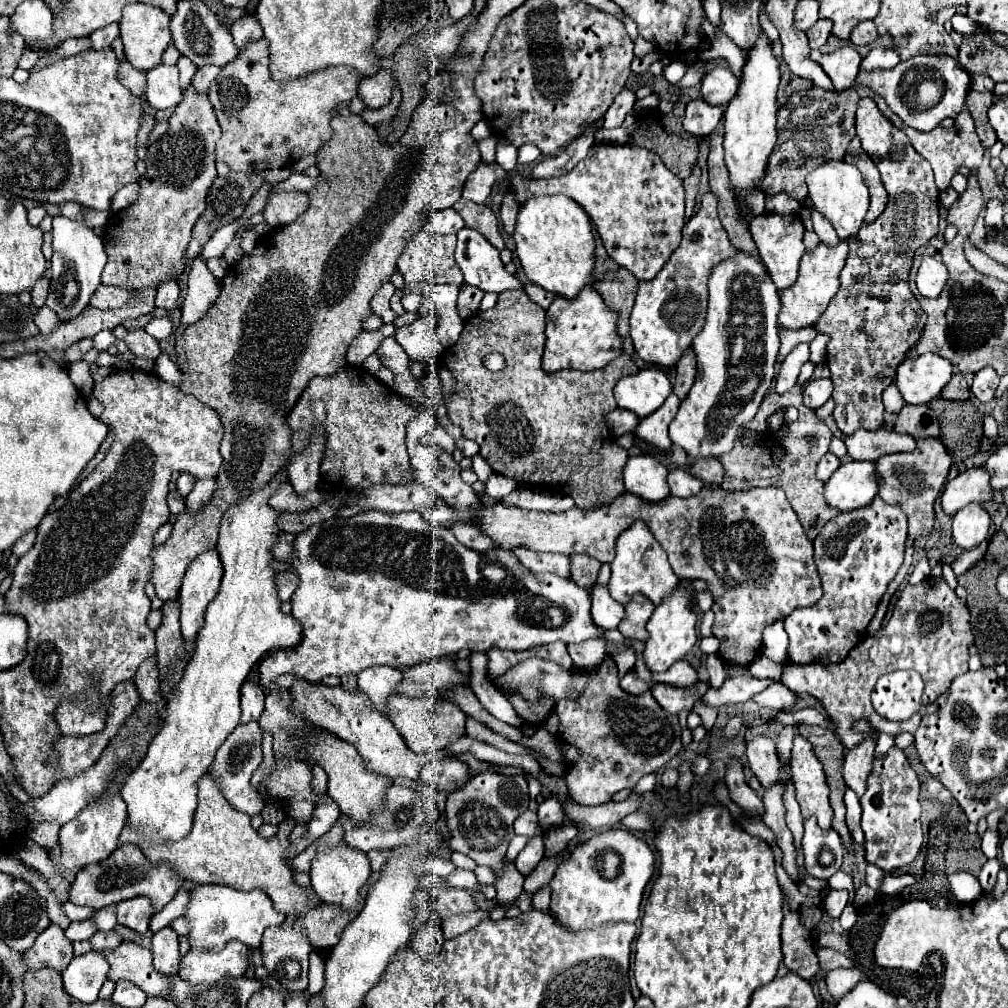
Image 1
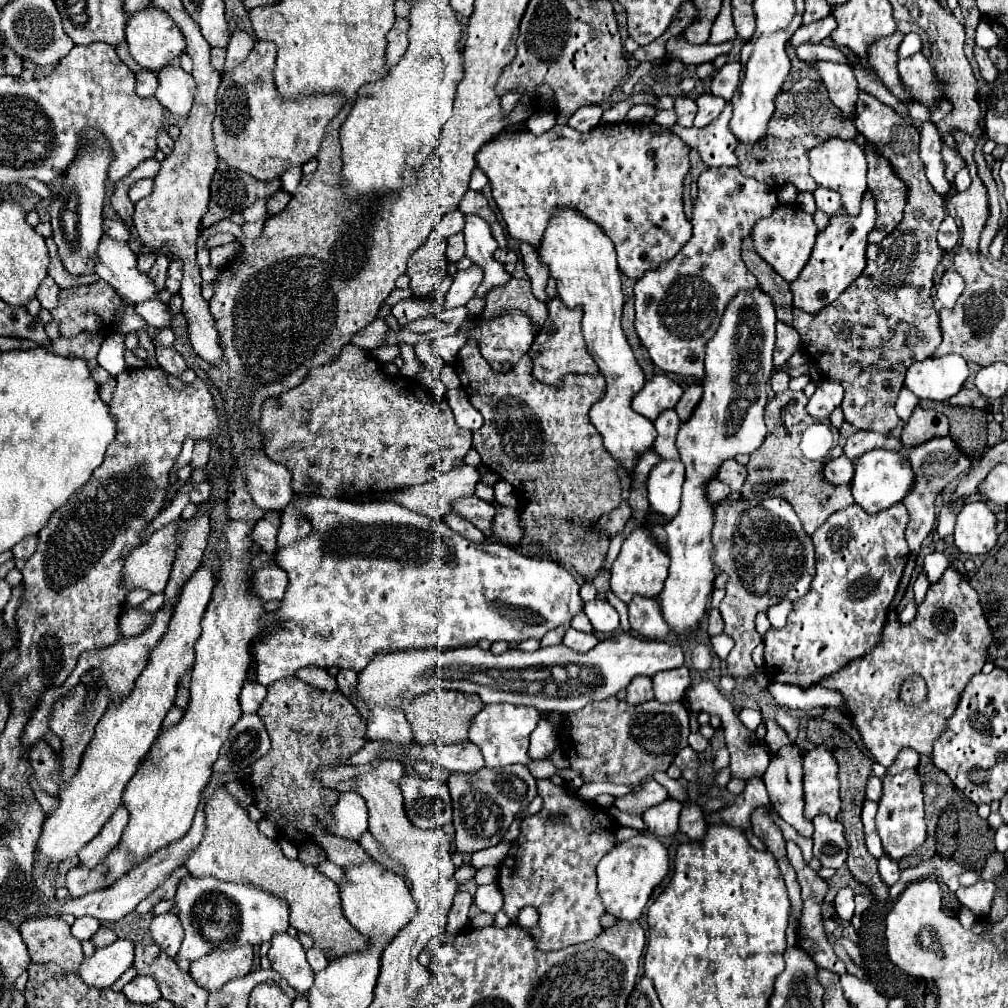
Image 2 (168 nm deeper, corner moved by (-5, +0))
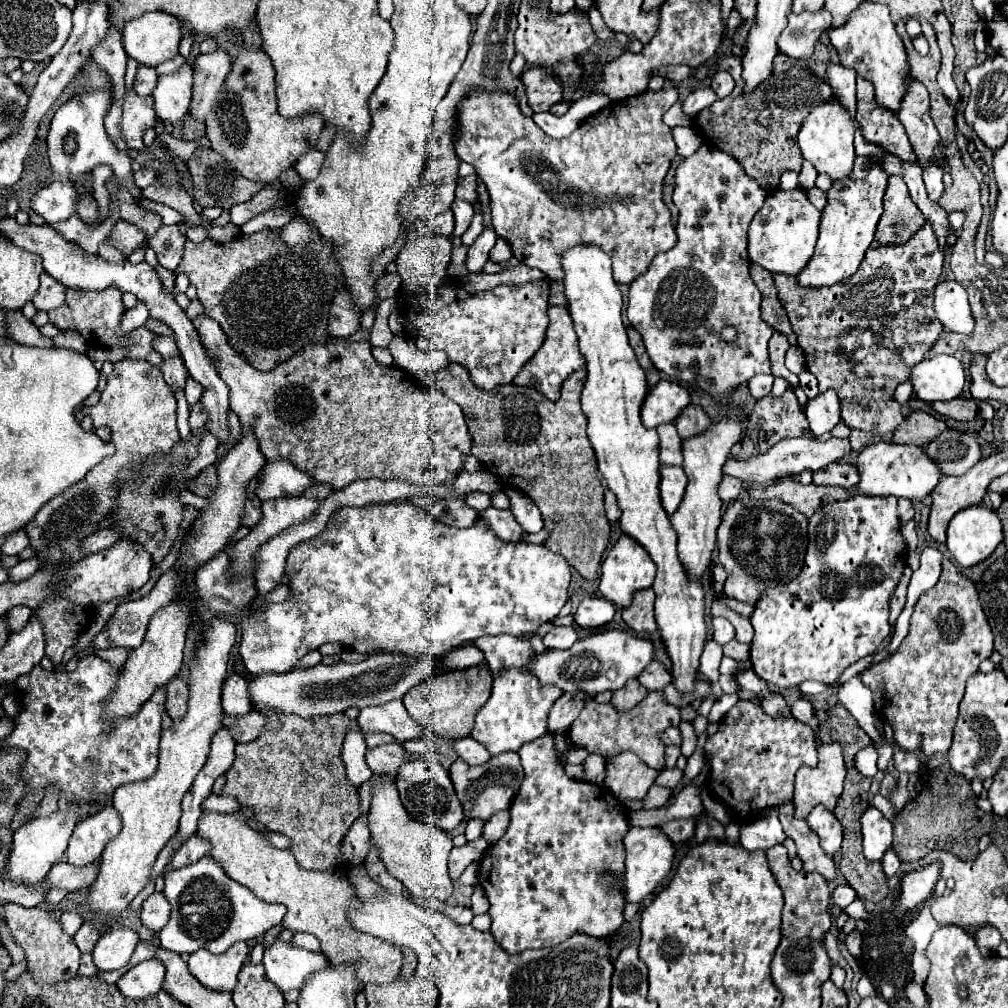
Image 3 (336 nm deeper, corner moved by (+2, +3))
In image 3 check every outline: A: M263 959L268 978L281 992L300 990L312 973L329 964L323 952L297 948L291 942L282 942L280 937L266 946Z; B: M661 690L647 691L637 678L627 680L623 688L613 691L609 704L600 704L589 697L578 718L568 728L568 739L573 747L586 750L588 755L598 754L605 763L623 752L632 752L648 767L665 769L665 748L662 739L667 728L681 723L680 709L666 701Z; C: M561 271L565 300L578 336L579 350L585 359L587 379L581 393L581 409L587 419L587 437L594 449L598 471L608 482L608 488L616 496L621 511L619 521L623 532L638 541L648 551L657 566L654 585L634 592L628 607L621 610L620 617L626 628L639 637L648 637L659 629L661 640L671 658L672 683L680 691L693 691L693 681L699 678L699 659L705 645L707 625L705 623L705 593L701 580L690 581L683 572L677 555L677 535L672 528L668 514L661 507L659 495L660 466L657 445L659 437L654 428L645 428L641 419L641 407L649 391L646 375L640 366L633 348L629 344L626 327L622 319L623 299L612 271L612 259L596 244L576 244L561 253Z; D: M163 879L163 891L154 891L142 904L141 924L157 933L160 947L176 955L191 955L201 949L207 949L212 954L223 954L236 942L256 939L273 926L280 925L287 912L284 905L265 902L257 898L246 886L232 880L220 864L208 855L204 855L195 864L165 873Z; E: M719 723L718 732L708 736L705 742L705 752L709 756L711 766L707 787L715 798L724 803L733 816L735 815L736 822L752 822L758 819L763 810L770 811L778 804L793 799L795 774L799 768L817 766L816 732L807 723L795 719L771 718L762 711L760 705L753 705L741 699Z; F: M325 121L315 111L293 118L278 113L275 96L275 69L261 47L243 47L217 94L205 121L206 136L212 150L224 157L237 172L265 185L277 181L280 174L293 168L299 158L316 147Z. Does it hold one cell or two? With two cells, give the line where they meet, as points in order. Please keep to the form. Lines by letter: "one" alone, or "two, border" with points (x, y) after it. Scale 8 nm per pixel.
A: one
B: two, border (647, 691), (642, 699), (625, 711), (616, 708), (611, 702)
C: two, border (651, 586), (654, 593), (654, 619), (659, 628)
D: two, border (163, 891), (162, 893), (170, 906), (170, 913), (169, 920), (159, 933)
E: one
F: one

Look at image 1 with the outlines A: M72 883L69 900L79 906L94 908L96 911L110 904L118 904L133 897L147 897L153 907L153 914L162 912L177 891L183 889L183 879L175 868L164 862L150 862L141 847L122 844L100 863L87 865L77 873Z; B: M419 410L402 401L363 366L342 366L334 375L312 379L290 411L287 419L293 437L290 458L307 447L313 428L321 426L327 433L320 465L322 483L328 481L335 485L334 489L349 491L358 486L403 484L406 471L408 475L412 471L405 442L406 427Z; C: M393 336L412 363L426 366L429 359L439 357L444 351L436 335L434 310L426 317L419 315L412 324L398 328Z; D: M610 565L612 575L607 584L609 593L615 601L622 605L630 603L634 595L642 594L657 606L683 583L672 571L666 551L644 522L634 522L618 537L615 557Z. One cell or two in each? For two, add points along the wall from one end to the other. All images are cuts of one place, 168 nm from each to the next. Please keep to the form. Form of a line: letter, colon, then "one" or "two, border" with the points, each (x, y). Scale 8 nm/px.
A: one
B: one
C: one
D: one

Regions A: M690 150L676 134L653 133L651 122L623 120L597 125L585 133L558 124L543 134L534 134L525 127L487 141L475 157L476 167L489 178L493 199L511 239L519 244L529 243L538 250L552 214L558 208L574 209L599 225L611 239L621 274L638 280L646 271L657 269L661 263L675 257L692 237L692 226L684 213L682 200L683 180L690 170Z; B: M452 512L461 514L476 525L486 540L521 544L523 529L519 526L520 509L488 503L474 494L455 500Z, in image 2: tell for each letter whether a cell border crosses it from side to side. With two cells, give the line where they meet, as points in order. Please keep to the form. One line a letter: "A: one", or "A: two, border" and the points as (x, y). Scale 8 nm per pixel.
A: one
B: two, border (498, 506), (493, 519), (495, 538)

